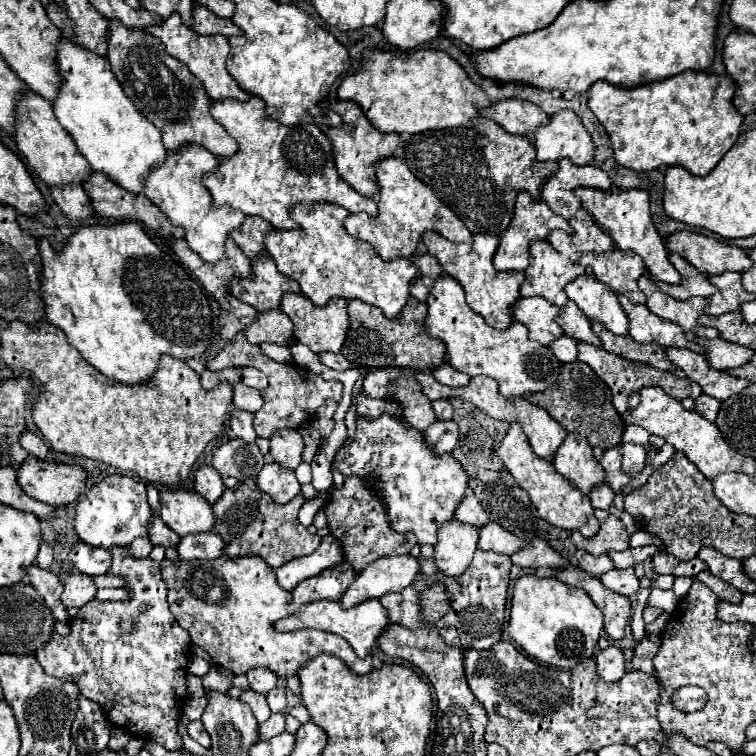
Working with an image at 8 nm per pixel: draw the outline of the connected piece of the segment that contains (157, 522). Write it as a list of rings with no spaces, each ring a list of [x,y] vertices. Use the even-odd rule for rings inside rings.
[[[152,514],[150,520],[150,528],[148,528],[148,538],[152,544],[162,544],[162,546],[176,546],[180,542],[180,536],[176,536],[176,532],[172,532],[158,514]]]

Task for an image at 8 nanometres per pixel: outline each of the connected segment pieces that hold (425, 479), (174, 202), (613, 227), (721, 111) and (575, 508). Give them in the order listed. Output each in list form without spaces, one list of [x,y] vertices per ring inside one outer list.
[[[388,412],[378,418],[356,416],[356,438],[346,438],[346,442],[338,448],[332,470],[342,472],[344,476],[358,476],[362,480],[368,480],[370,488],[376,492],[376,496],[386,508],[388,524],[396,532],[412,532],[418,538],[418,544],[436,544],[436,528],[442,522],[454,518],[456,504],[460,504],[468,486],[466,472],[452,454],[432,452],[432,448],[424,440],[424,432],[412,426],[404,426],[394,414]]]
[[[200,144],[182,146],[178,152],[166,152],[166,160],[160,166],[154,166],[152,172],[146,176],[142,194],[154,202],[174,226],[184,228],[184,238],[188,246],[200,254],[202,260],[214,264],[224,254],[224,240],[228,234],[242,226],[244,214],[236,212],[230,206],[212,206],[212,196],[202,182],[206,172],[214,172],[218,166],[218,158],[202,148]]]
[[[574,188],[574,194],[580,198],[582,208],[586,208],[590,212],[590,216],[596,220],[596,224],[608,232],[612,236],[612,240],[616,242],[616,246],[620,250],[634,250],[646,264],[650,276],[654,280],[662,280],[668,284],[676,284],[680,282],[680,274],[676,272],[676,268],[670,264],[670,260],[666,258],[666,248],[664,248],[664,240],[660,238],[658,230],[654,228],[652,216],[650,216],[650,194],[646,190],[640,188],[630,188],[630,190],[598,190],[598,188]]]
[[[686,70],[682,74],[642,84],[636,88],[618,88],[610,82],[594,82],[588,92],[588,108],[606,128],[612,140],[616,160],[630,170],[656,170],[660,166],[682,166],[696,176],[706,176],[720,158],[732,148],[740,134],[744,116],[736,110],[732,98],[736,92],[734,80],[722,74]]]
[[[518,422],[510,424],[496,454],[502,460],[502,464],[506,466],[506,470],[514,476],[516,484],[528,492],[528,496],[530,496],[532,504],[536,506],[538,516],[542,520],[550,522],[552,526],[564,528],[564,530],[580,530],[582,536],[594,536],[598,532],[598,520],[594,516],[594,508],[590,504],[590,498],[586,494],[578,492],[578,488],[574,488],[562,474],[558,474],[550,460],[538,458],[532,452],[530,442]]]

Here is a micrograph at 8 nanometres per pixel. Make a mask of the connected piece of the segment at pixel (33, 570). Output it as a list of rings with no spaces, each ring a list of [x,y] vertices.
[[[28,566],[26,568],[26,576],[30,578],[30,584],[40,592],[40,596],[44,596],[46,604],[52,608],[56,620],[60,622],[70,622],[70,616],[68,616],[68,608],[62,604],[60,600],[60,594],[62,594],[62,588],[60,588],[60,580],[56,574],[52,574],[50,570],[40,570],[38,566]]]

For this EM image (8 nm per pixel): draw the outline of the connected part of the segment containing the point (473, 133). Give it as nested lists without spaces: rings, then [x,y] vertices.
[[[474,118],[470,126],[462,128],[444,128],[444,130],[428,130],[422,134],[416,134],[408,138],[404,148],[404,160],[412,174],[420,178],[424,184],[428,184],[434,194],[464,222],[464,226],[470,228],[472,234],[484,234],[492,232],[500,236],[512,218],[514,212],[514,200],[520,190],[530,192],[534,198],[540,198],[540,188],[556,172],[556,162],[540,162],[536,158],[534,144],[528,136],[514,136],[504,132],[500,126],[496,126],[494,120],[488,118]]]

